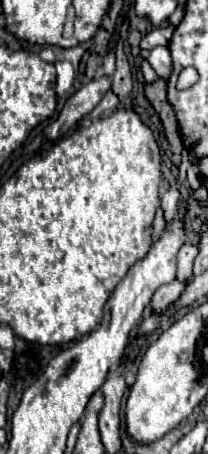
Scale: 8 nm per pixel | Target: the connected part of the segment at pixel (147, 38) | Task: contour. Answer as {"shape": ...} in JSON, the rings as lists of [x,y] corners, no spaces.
{"shape":[[[159,26],[159,28],[155,28],[143,36],[141,48],[151,50],[155,46],[167,46],[171,36],[173,36],[173,26]]]}

